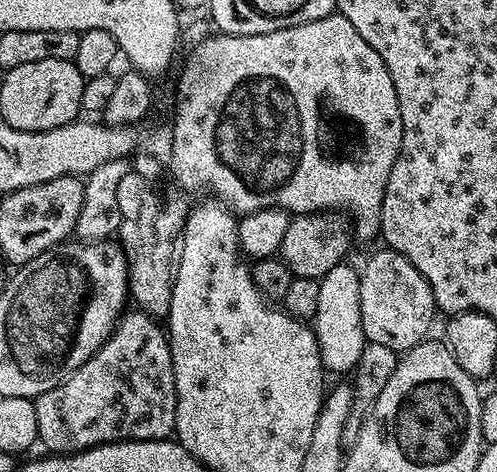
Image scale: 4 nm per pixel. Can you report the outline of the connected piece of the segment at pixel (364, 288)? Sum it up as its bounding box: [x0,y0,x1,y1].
[359,250,435,354]

